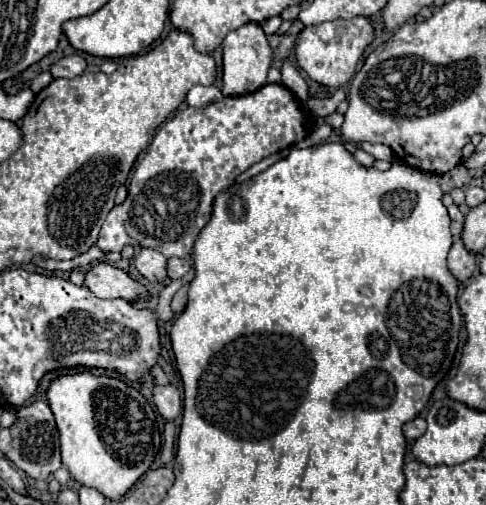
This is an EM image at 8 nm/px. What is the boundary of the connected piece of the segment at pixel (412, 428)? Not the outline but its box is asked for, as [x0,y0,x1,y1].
[403,416,427,440]

